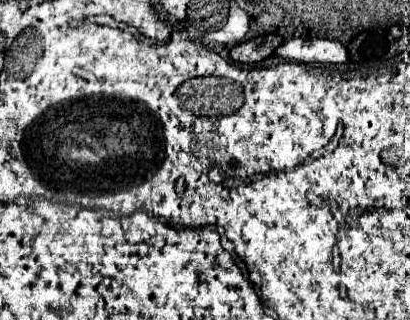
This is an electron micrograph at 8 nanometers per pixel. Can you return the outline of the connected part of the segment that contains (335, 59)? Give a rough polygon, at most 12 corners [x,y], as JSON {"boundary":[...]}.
{"boundary":[[289,39],[275,55],[289,61],[341,65],[347,49],[331,39]]}

